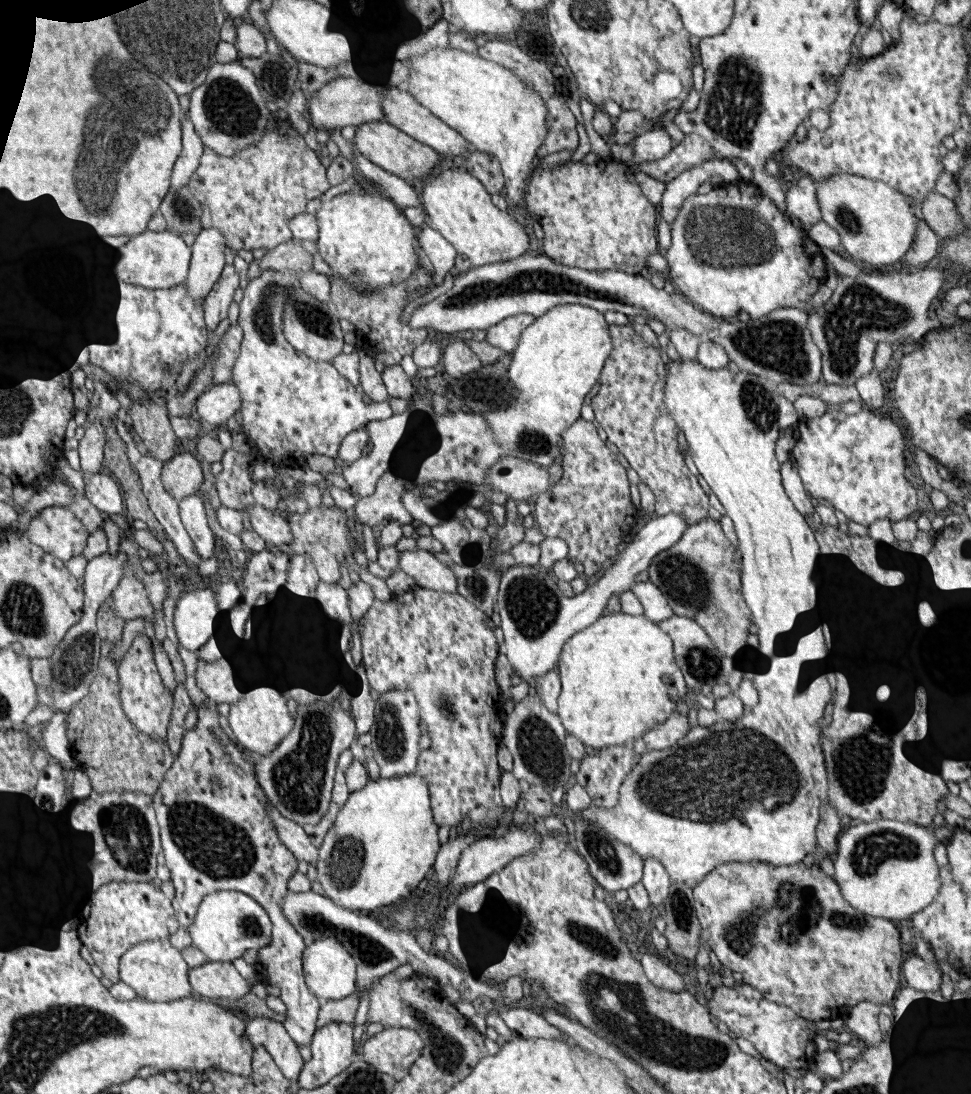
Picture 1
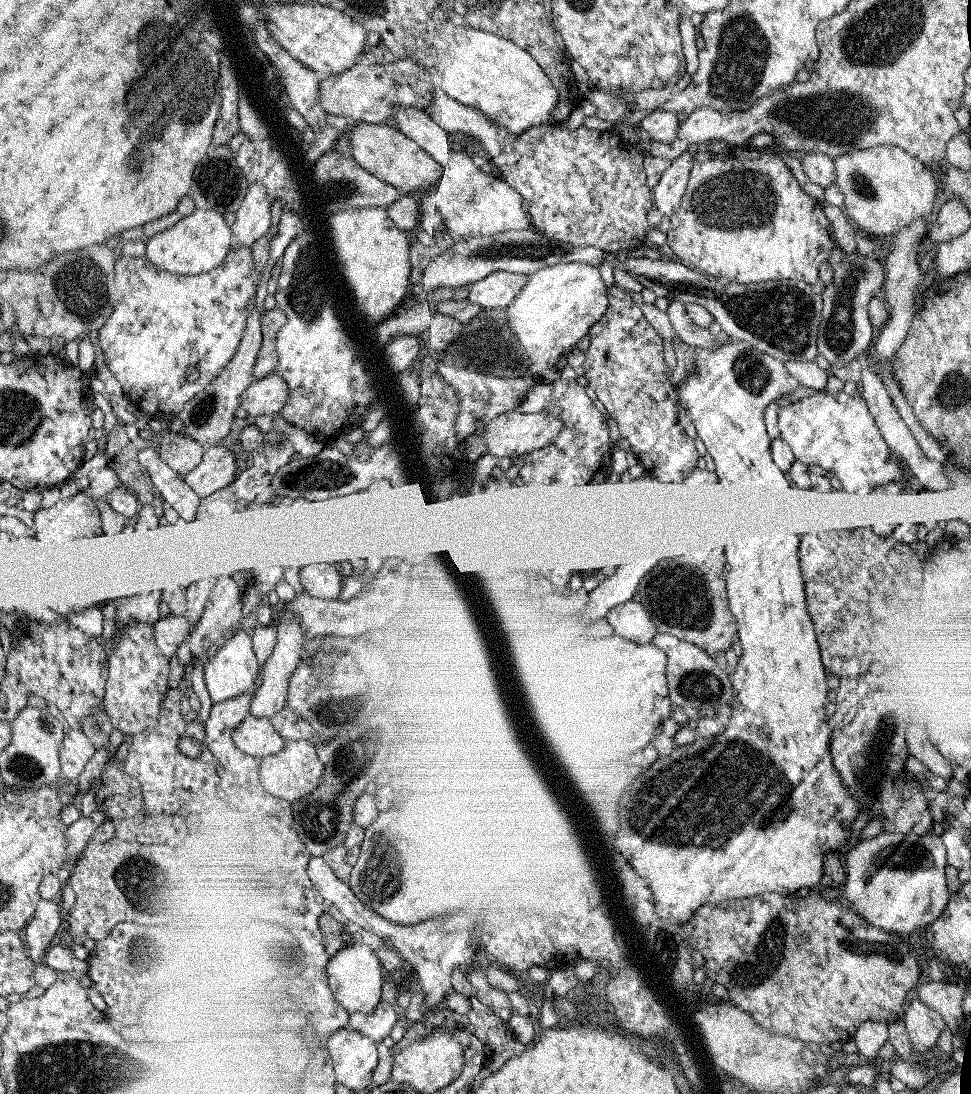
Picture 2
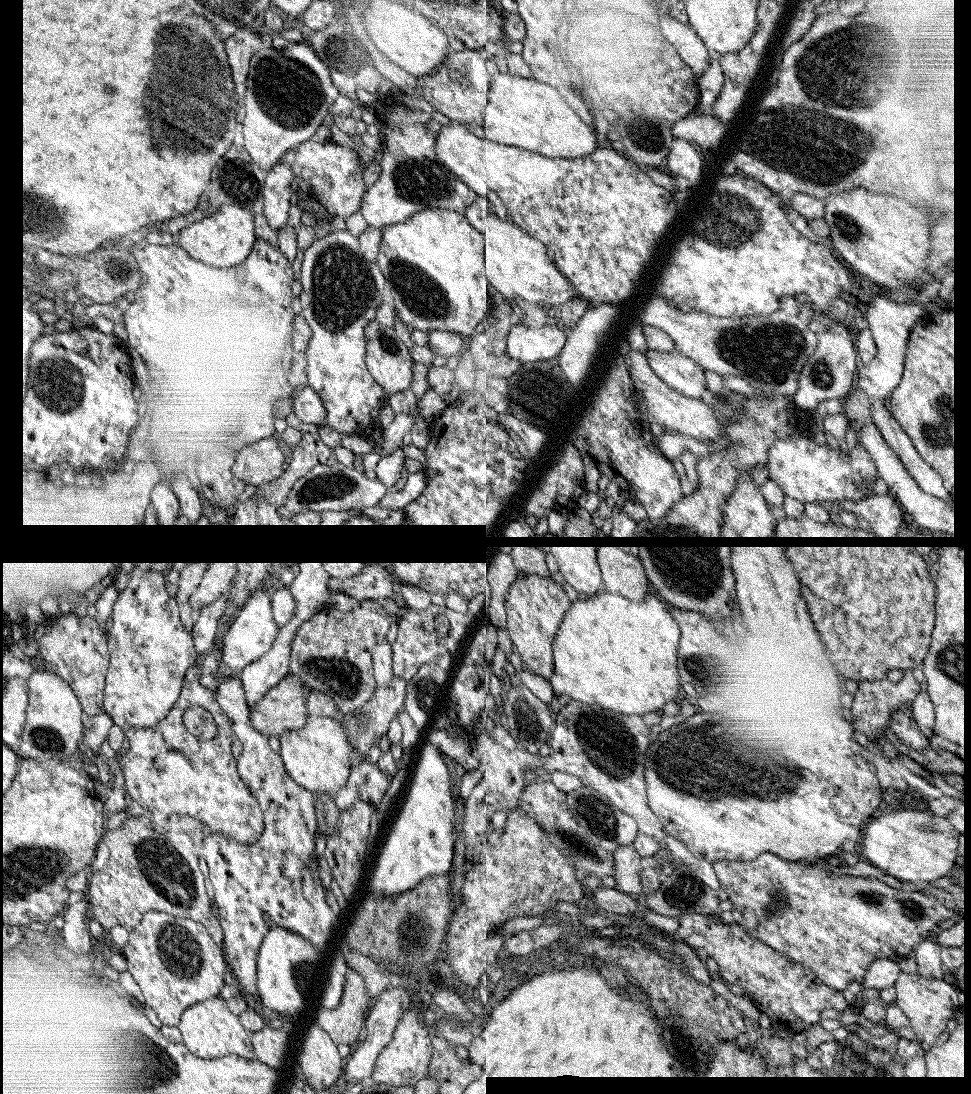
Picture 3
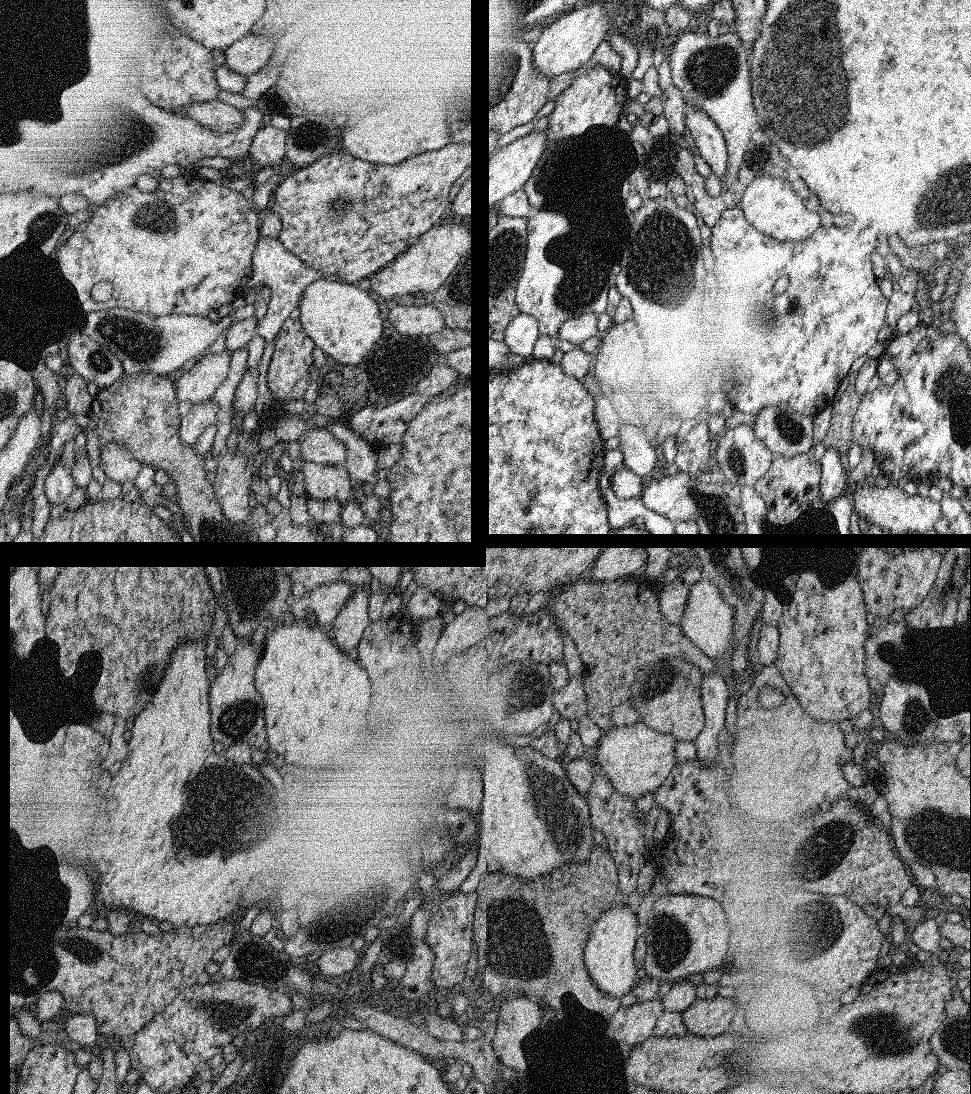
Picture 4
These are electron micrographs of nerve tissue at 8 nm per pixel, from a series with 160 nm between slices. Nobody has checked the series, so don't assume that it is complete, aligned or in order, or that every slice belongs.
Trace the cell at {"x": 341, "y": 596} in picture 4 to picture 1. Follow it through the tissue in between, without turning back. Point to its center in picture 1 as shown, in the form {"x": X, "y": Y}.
{"x": 657, "y": 609}

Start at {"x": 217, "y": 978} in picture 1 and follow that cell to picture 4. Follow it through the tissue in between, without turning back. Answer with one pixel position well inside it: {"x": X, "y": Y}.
{"x": 713, "y": 1016}

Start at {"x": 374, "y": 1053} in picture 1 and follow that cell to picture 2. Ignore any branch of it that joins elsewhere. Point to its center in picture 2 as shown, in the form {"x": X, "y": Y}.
{"x": 434, "y": 1062}

